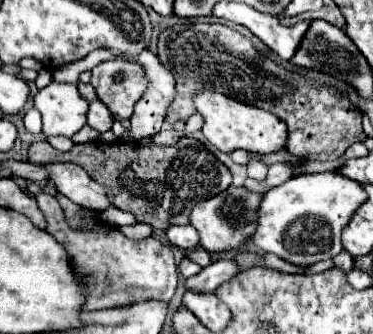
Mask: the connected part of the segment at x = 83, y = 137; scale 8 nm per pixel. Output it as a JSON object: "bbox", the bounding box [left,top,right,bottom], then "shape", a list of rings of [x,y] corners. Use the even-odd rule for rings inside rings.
{"bbox":[72,127,100,145],"shape":[[[84,127],[84,129],[80,129],[74,137],[72,137],[72,141],[78,145],[78,143],[90,143],[90,141],[96,141],[96,139],[100,139],[100,133],[96,131],[96,129],[92,129],[92,127]]]}

